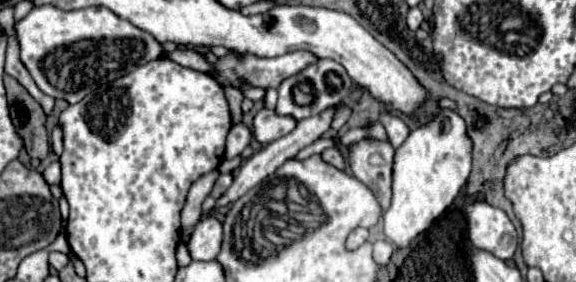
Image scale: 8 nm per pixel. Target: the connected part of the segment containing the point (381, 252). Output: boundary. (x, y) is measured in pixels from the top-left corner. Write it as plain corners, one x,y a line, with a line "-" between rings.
375,241
373,243
373,259
377,265
385,265
391,259
393,245
389,241

